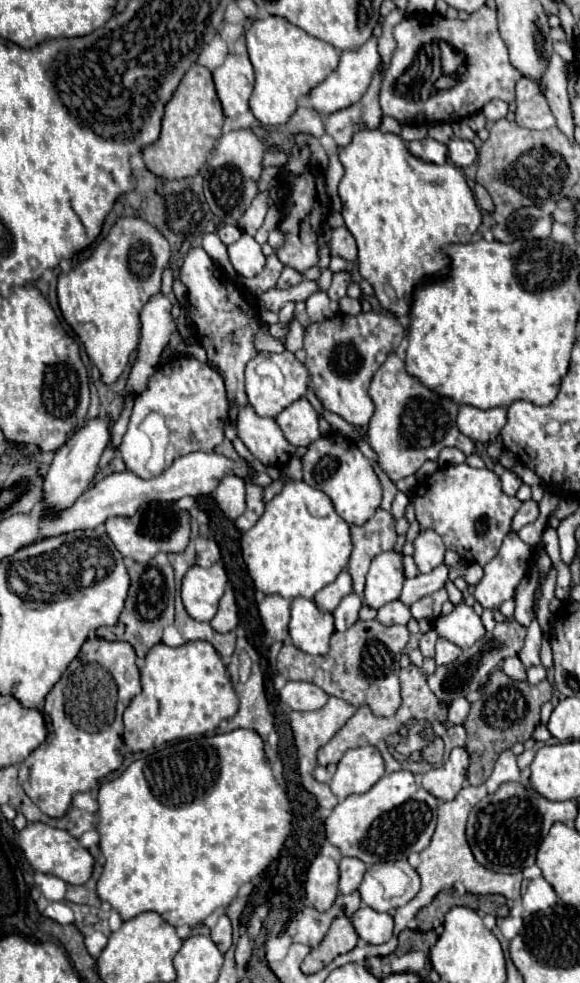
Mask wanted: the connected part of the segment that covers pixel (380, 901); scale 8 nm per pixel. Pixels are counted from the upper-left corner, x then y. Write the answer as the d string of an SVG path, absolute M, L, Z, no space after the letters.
M407 861L371 865L365 871L359 895L365 905L379 913L391 913L409 903L421 887L417 871Z

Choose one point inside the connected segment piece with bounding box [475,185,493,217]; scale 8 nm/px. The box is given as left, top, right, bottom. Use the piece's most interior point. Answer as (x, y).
(482, 196)

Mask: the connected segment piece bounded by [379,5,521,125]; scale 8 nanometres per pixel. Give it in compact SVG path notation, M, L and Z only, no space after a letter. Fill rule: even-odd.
M483 5L481 9L473 11L467 21L461 19L447 19L441 15L427 15L427 17L405 17L393 31L397 47L393 51L389 69L383 75L381 85L381 111L387 117L397 119L403 125L409 123L455 123L461 121L477 111L483 109L483 105L495 97L503 101L515 99L515 83L519 81L521 73L515 73L509 63L507 45L503 45L503 39L497 29L497 11ZM435 39L447 41L451 47L461 51L465 55L467 71L461 75L453 87L441 91L441 89L429 89L423 79L423 73L407 73L413 65L413 61L419 55L419 49Z

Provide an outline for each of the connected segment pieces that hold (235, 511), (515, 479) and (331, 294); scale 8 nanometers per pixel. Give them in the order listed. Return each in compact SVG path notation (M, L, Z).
M235 475L223 477L213 497L229 519L237 519L245 511L245 481Z
M501 471L501 481L503 481L503 493L505 495L515 495L517 493L517 489L523 485L523 481L521 481L521 477L519 475L515 475L513 471Z
M349 273L335 275L335 277L333 277L333 281L331 281L331 287L325 291L325 293L327 293L327 297L329 297L331 301L339 301L341 297L345 297L345 293L347 293L347 281L351 281Z

